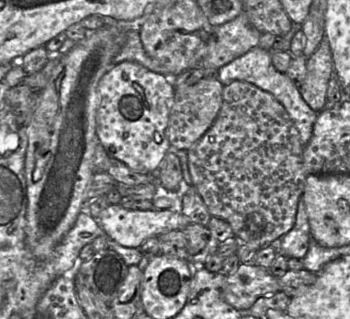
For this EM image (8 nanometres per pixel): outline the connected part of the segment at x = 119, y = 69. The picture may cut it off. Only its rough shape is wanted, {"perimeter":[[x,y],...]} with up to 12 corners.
{"perimeter":[[111,64],[95,116],[110,158],[152,174],[168,153],[171,78]]}

